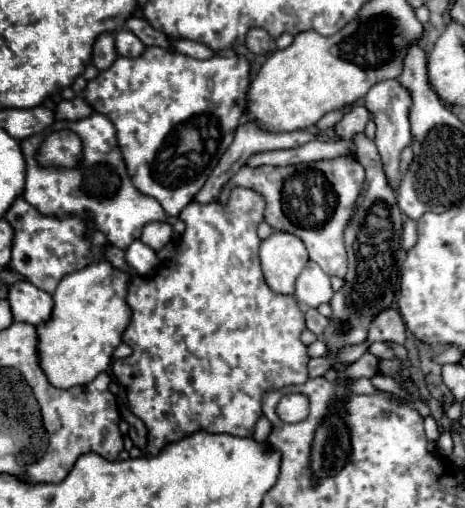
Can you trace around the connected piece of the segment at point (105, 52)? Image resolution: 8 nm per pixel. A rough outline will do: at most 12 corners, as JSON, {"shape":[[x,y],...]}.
{"shape":[[100,33],[94,41],[92,65],[108,69],[116,59],[114,35]]}

